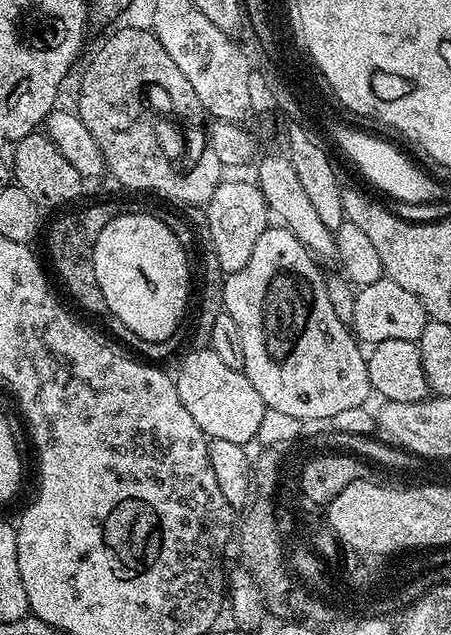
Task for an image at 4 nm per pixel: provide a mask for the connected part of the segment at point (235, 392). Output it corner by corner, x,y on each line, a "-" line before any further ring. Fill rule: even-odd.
196,346
193,349
193,352
185,354
180,369
174,372
178,398
182,398
182,406
186,406
190,418
194,418
194,422
198,422
198,426
204,431
205,436
214,440
222,438
225,442
234,442
241,446
248,446
250,442
252,444
257,439
265,412
262,394
258,394
258,390
254,390
254,382
250,382
250,378
244,371
226,366
226,362
222,362
222,358
218,358
218,354
214,354
211,346

